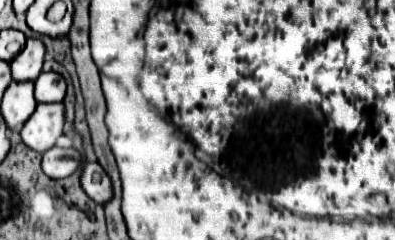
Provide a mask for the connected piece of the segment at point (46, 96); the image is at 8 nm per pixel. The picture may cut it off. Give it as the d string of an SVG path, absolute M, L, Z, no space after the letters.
M41 73L35 81L35 99L39 103L63 101L67 83L59 73Z

